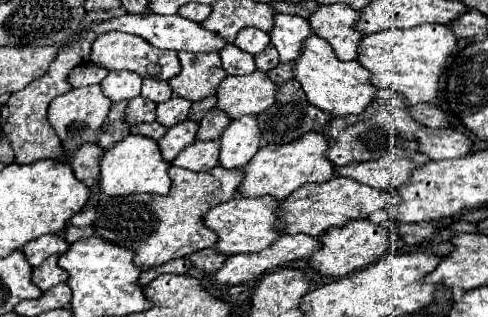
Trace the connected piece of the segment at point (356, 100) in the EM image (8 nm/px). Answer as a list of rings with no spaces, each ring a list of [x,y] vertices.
[[[315,35],[303,41],[303,51],[295,59],[293,75],[301,83],[301,89],[305,91],[309,105],[323,109],[335,117],[361,113],[375,99],[375,91],[377,91],[373,85],[369,85],[367,71],[361,65],[357,65],[357,61],[347,61],[347,63],[339,61],[331,53],[331,47],[325,45],[325,41]]]

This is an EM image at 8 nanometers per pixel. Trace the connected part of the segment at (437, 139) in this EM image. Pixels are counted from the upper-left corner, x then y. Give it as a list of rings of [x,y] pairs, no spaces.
[[[419,129],[417,151],[433,161],[465,157],[471,153],[471,139],[455,129]]]

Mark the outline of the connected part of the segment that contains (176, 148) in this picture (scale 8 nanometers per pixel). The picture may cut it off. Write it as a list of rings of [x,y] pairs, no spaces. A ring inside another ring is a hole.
[[[181,121],[175,127],[169,127],[165,137],[157,143],[163,155],[163,161],[173,161],[181,149],[191,145],[195,141],[195,133],[199,129],[199,123],[195,121]]]

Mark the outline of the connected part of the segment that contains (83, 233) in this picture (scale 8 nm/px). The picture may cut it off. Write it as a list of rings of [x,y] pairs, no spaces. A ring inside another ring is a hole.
[[[67,227],[65,241],[71,245],[71,243],[75,243],[79,239],[85,239],[85,237],[91,237],[91,235],[93,235],[91,227]]]

